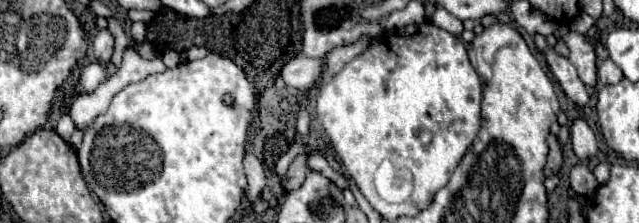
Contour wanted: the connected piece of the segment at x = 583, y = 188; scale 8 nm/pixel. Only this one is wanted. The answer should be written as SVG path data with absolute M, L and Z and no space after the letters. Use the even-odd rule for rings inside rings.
M577 165L577 167L573 167L569 181L571 181L573 191L579 193L579 195L585 195L585 197L591 197L591 195L595 193L595 189L599 187L595 175L593 175L585 165Z

